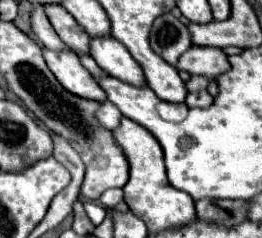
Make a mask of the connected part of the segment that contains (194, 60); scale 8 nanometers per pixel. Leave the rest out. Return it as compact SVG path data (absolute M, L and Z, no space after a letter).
M193 46L179 58L177 68L189 74L203 74L209 78L217 78L219 74L227 72L231 64L229 64L227 54L221 48Z

